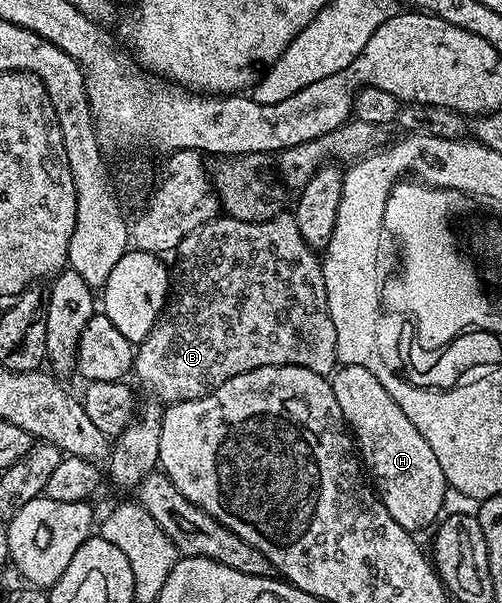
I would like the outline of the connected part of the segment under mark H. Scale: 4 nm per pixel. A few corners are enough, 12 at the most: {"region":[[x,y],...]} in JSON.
{"region":[[373,371],[330,374],[385,511],[430,530],[449,486]]}

